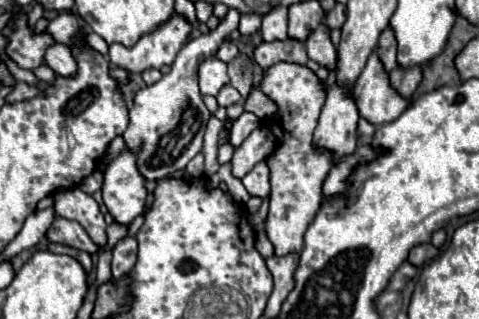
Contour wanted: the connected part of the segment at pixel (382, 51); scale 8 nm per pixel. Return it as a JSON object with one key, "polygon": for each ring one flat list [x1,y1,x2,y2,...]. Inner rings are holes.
{"polygon":[[386,28,380,34,376,54,378,54,380,62,384,64,386,72,392,72,396,68,396,38,392,36,392,28]]}

